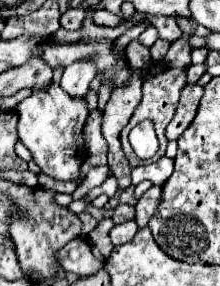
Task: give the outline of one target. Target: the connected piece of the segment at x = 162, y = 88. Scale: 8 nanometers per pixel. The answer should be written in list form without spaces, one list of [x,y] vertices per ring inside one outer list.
[[[167,68],[167,70],[163,70],[161,74],[157,74],[155,78],[149,78],[147,82],[143,82],[143,98],[141,98],[141,104],[135,108],[135,112],[133,112],[133,116],[131,116],[131,120],[129,120],[129,124],[127,124],[127,126],[123,128],[123,132],[121,132],[123,152],[125,152],[125,158],[129,160],[129,166],[131,166],[131,168],[137,168],[137,166],[141,166],[141,164],[147,162],[147,160],[141,160],[141,158],[137,158],[137,156],[133,154],[133,148],[131,148],[129,140],[127,140],[131,128],[133,128],[135,124],[143,122],[143,120],[151,120],[151,122],[155,124],[155,132],[157,132],[157,138],[159,138],[159,150],[157,150],[157,154],[155,154],[153,158],[159,160],[159,158],[165,154],[165,146],[167,146],[165,128],[167,128],[167,124],[171,122],[171,116],[175,114],[175,104],[179,102],[179,92],[181,92],[181,88],[183,88],[185,84],[187,84],[187,68]]]

